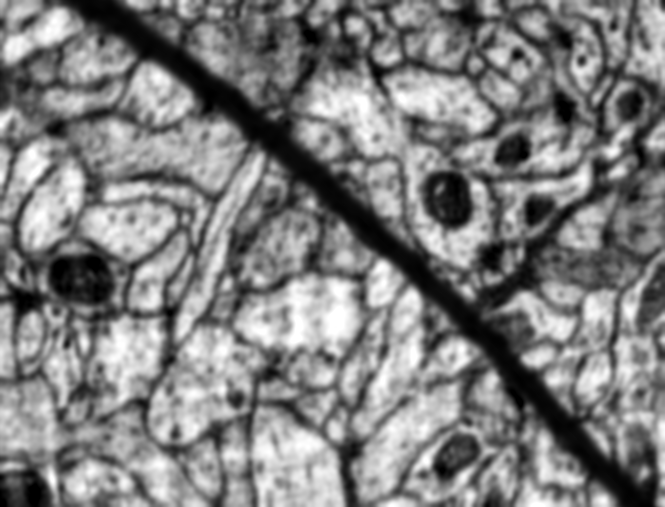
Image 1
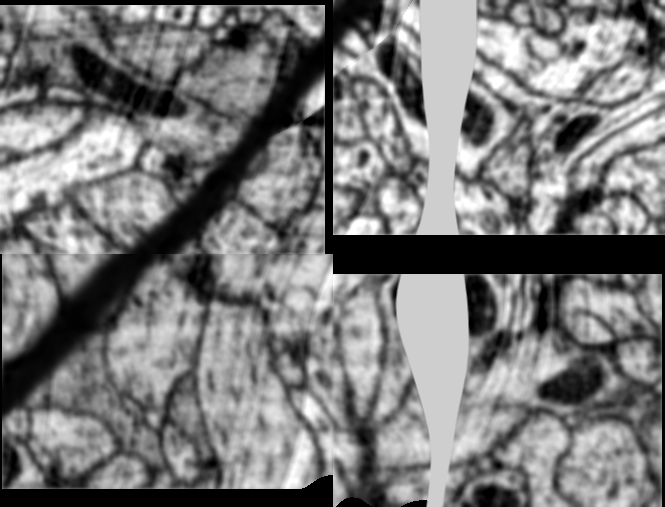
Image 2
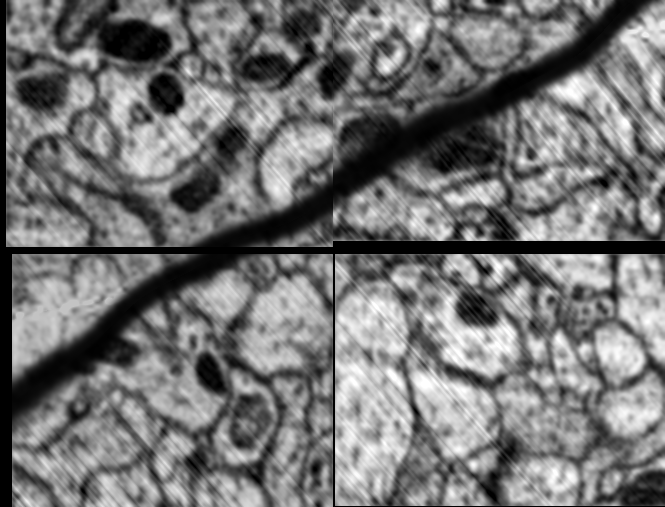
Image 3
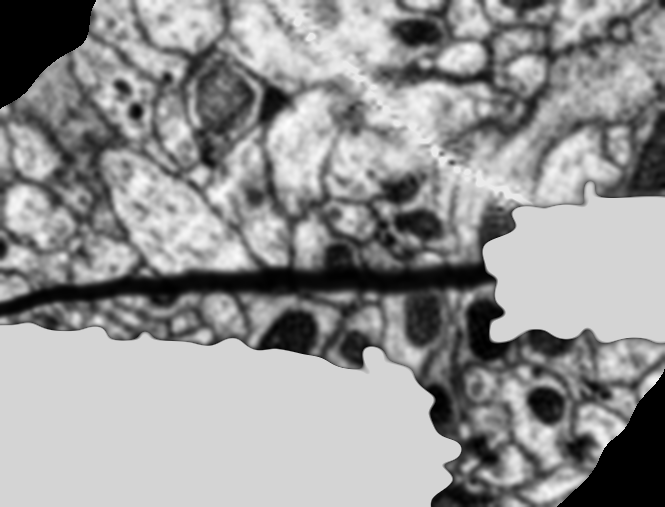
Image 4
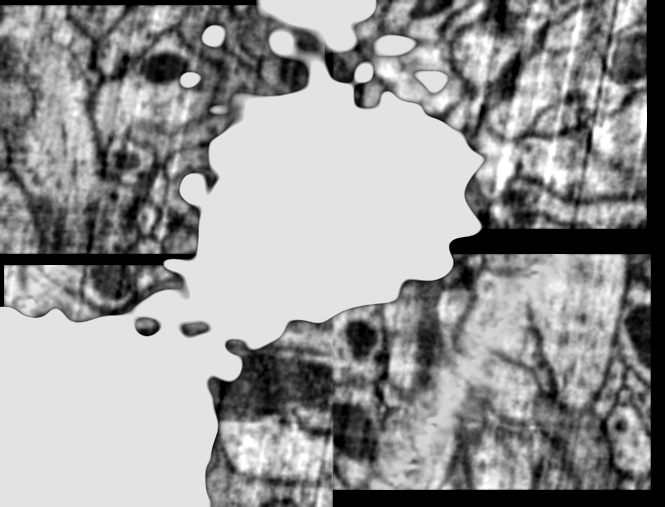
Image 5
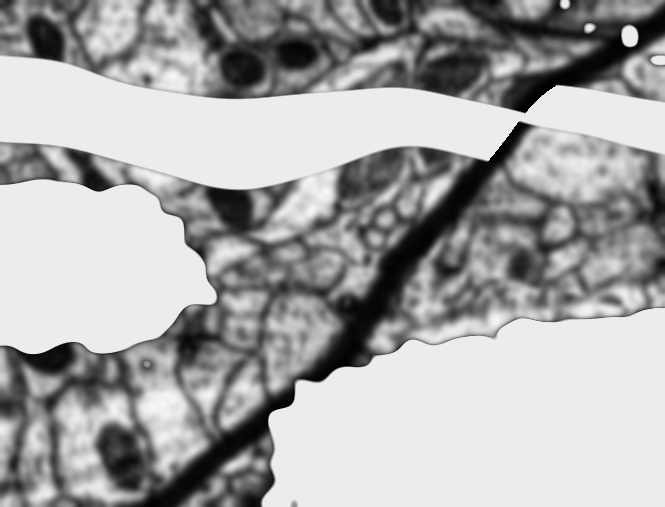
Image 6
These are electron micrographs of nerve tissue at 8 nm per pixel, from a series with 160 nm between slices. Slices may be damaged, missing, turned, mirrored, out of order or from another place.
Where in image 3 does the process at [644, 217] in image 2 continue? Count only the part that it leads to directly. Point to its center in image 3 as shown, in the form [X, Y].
[97, 272]

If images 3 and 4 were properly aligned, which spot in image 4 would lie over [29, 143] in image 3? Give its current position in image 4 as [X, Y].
[644, 92]

